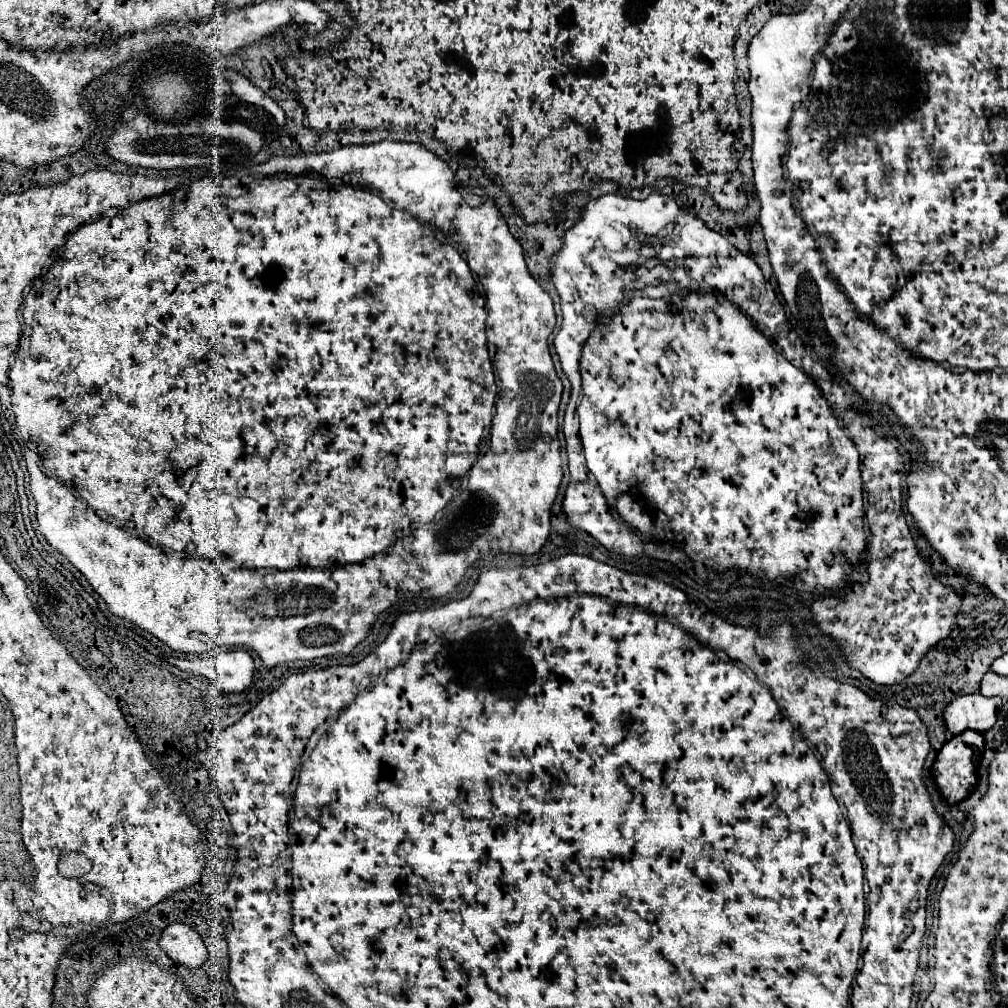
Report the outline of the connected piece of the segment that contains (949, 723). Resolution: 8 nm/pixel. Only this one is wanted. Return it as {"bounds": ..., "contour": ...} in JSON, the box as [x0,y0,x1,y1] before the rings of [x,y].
{"bounds":[944,693,1002,735],"contour":[[[980,693],[962,695],[946,707],[946,711],[944,711],[946,727],[954,735],[958,735],[966,729],[984,733],[996,723],[1000,707],[1002,707],[1000,697],[984,697]]]}

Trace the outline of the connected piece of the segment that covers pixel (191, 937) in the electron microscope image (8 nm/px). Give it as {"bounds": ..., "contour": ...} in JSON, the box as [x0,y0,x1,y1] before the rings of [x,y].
{"bounds":[160,923,206,967],"contour":[[[172,923],[162,931],[160,947],[172,961],[186,967],[200,967],[206,961],[206,947],[196,929],[186,923]]]}

